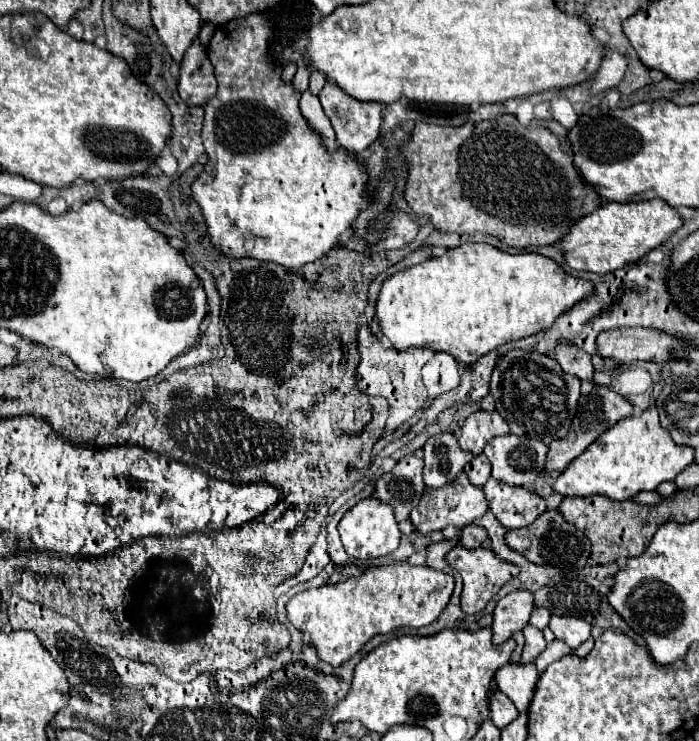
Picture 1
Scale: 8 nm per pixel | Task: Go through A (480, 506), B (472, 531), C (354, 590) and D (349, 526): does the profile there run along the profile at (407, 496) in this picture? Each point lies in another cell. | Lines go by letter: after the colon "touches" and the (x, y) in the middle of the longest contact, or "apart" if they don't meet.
A: touches (417, 503)
B: apart
C: apart
D: touches (388, 505)

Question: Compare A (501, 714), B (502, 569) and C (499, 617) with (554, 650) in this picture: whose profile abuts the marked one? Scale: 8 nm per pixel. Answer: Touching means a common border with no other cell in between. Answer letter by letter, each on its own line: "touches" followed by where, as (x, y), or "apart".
A: apart
B: apart
C: apart

